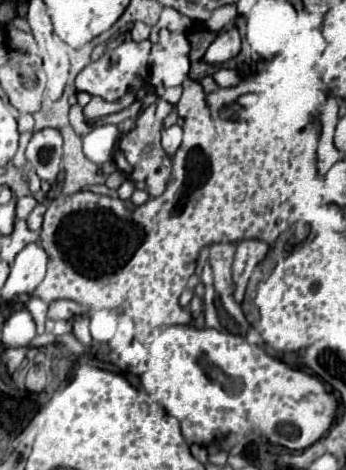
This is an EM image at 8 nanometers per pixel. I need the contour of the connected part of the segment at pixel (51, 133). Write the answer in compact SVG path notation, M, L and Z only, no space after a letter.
M43 128L33 132L25 158L37 170L41 180L55 180L63 156L63 136L55 128Z

